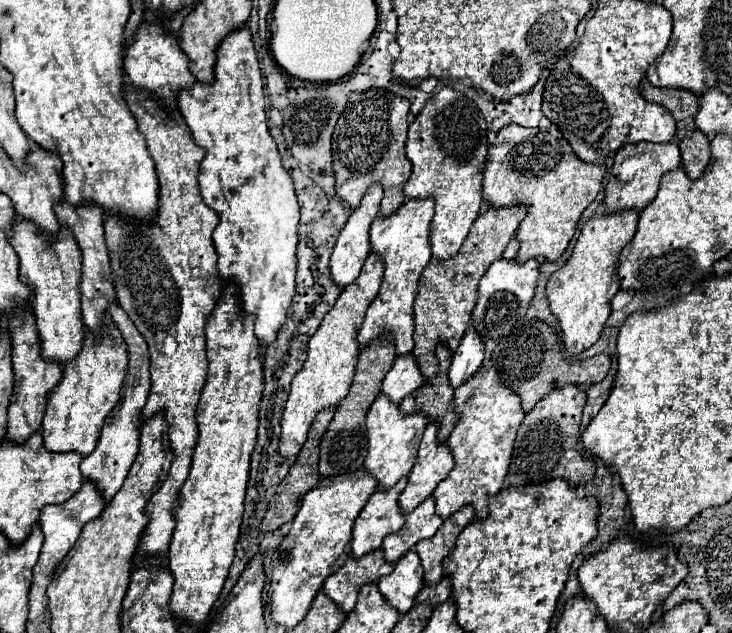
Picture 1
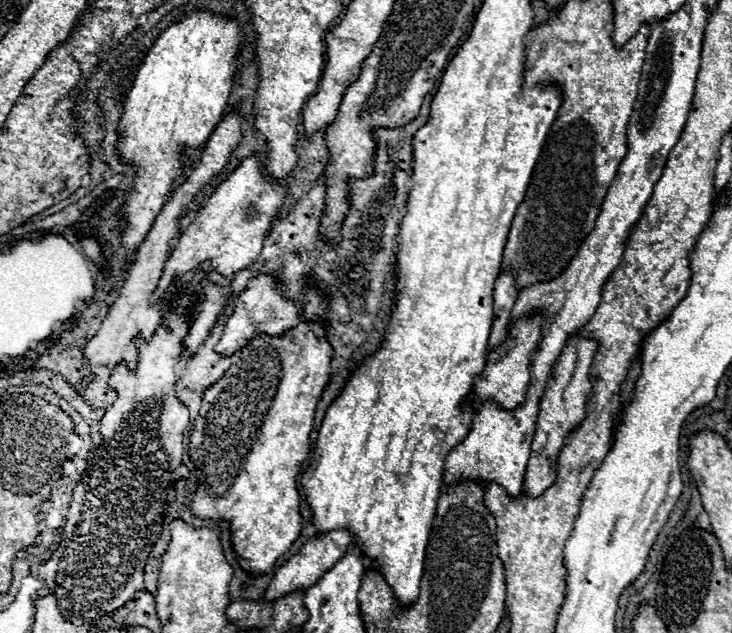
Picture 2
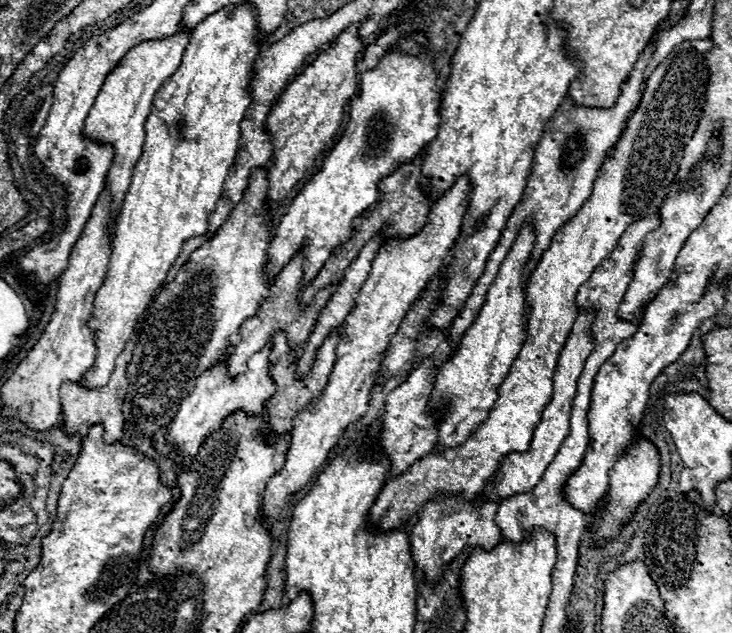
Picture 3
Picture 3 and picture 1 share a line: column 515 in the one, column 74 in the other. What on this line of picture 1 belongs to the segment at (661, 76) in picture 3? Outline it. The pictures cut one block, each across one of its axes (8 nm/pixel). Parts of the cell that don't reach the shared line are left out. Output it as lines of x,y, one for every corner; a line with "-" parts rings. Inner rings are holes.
108,316
100,340
94,340
94,336
86,330
82,352
74,362
64,366
62,380
48,398
46,414
42,420
44,448
48,452
78,452
82,456
92,454
98,444
104,418
120,402
120,390
126,372
128,372
126,344
122,342
120,330

